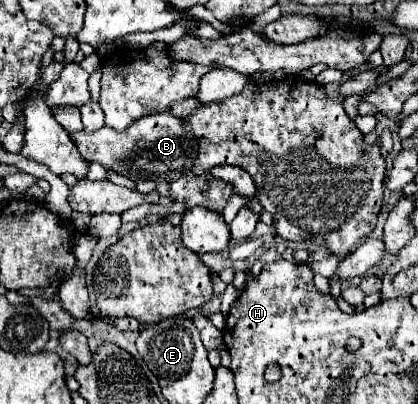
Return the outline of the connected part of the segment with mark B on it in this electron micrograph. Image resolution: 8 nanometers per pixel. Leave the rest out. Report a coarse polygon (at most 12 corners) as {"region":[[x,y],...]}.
{"region":[[172,114],[72,140],[130,180],[190,172],[196,136]]}

